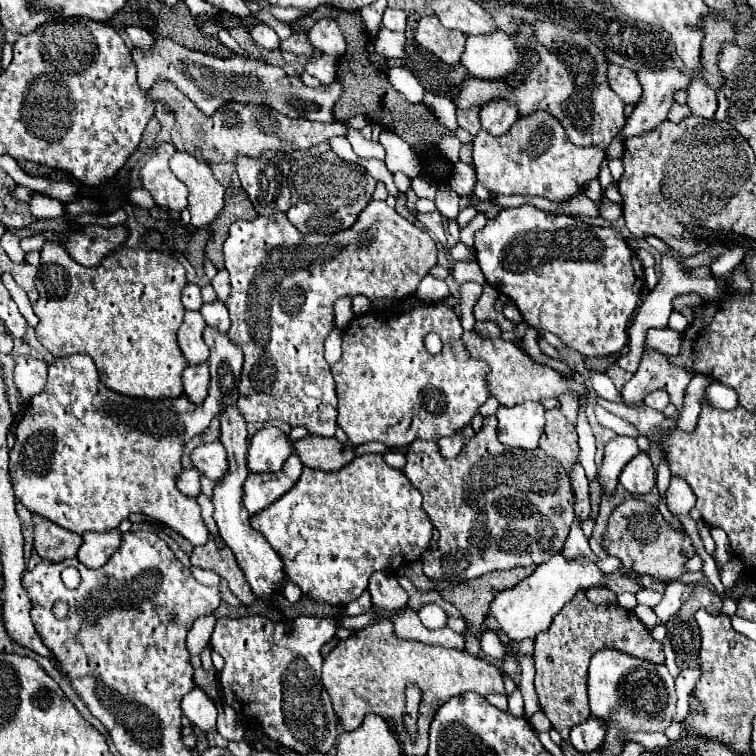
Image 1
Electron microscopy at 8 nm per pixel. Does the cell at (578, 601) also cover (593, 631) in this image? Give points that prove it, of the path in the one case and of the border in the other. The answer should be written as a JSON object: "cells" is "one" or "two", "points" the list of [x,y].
{"cells":"one","points":[[586,617]]}

